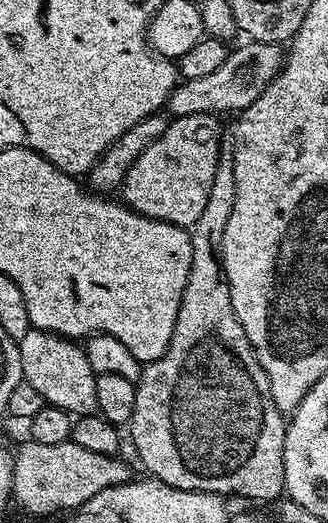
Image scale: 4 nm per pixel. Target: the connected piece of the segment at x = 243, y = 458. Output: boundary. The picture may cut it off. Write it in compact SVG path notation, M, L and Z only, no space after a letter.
M225 136L221 140L221 158L215 168L215 180L211 180L211 196L207 196L207 205L203 207L203 213L199 220L189 230L191 236L191 272L187 280L187 288L183 292L183 300L179 308L179 316L175 320L175 332L171 332L171 344L167 344L167 352L159 356L159 360L148 363L142 369L141 377L135 385L135 412L127 423L127 431L133 437L133 446L137 449L137 458L146 466L148 473L157 481L167 484L171 488L180 490L200 490L203 494L238 494L241 498L254 498L257 502L269 502L280 499L285 494L285 473L283 472L283 444L285 443L286 419L281 409L275 404L271 396L271 388L267 380L267 372L259 364L255 352L251 348L251 340L247 340L247 332L243 332L243 324L235 316L235 308L231 308L231 292L229 281L225 278L225 269L221 263L221 245L223 244L223 232L227 232L227 220L231 220L231 212L235 208L235 172L233 171L233 151L235 142L232 137Z

